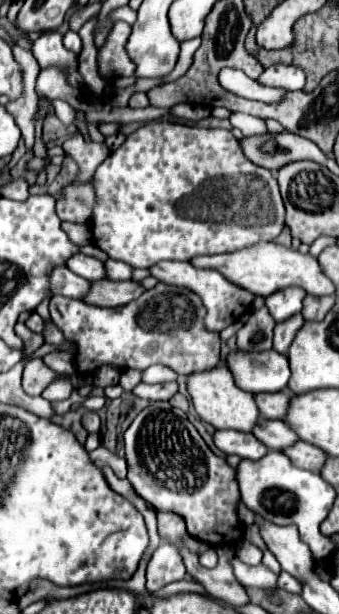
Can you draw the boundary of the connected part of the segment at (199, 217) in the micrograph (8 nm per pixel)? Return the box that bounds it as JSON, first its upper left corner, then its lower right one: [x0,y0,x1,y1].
[89,122,285,268]

